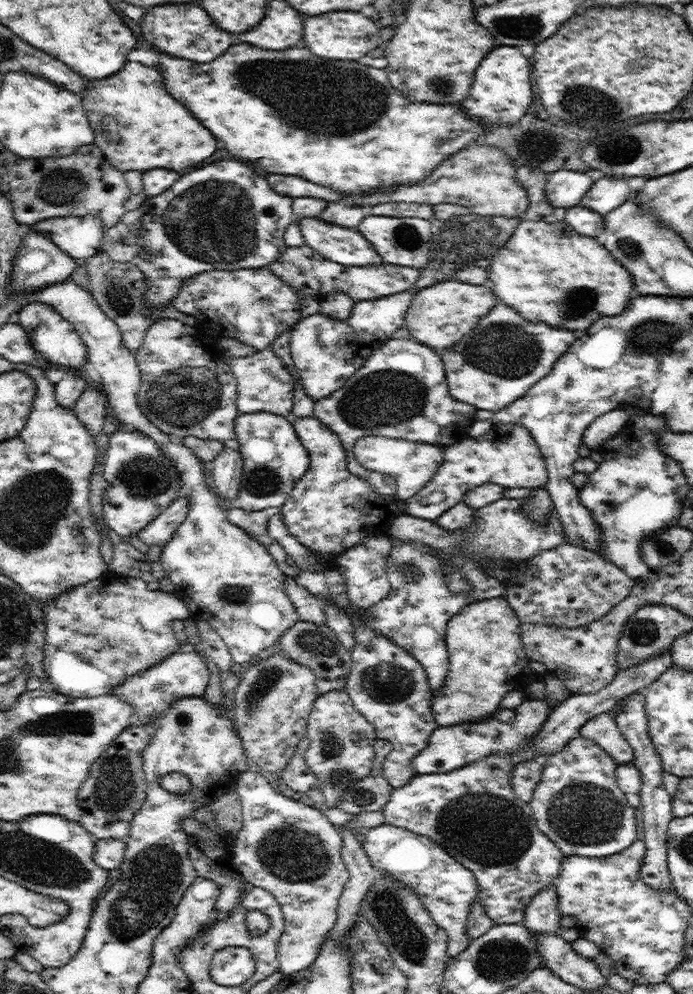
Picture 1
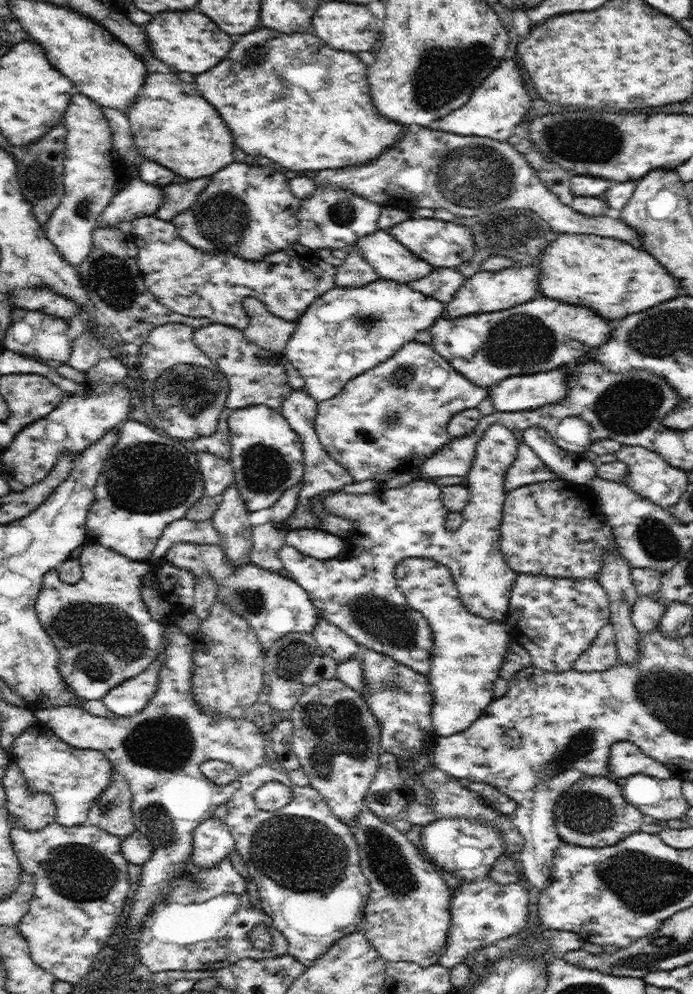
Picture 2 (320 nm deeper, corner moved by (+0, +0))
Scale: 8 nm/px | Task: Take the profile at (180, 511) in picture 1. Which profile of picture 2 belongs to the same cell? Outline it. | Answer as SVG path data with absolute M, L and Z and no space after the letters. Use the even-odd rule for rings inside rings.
M198 453L199 469L204 481L204 495L219 498L235 482L231 461L210 453Z

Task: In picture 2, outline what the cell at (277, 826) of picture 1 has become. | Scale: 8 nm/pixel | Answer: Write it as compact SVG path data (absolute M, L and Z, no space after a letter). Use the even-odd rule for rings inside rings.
M262 764L253 768L248 774L239 775L240 787L234 794L232 794L232 799L227 802L226 806L228 808L228 816L223 822L228 826L231 835L234 837L236 847L235 850L240 853L242 861L248 867L249 875L251 879L256 882L258 887L258 892L261 898L262 910L272 918L274 921L274 927L278 931L282 932L287 938L288 948L287 953L298 959L298 962L302 962L307 967L310 966L315 960L318 960L323 954L326 954L330 946L335 944L337 940L344 938L345 936L352 935L354 931L358 931L358 928L362 927L362 922L364 921L364 911L367 903L367 899L370 896L371 888L368 884L368 879L364 876L360 867L360 856L358 851L357 842L355 841L355 836L352 832L352 827L344 822L340 822L338 818L332 814L330 806L326 803L326 800L318 794L312 786L296 786L287 775L286 772L282 770L281 767L277 768L275 766L270 766L268 764ZM270 781L278 781L288 786L292 790L292 799L287 806L280 808L276 811L264 811L258 808L255 802L255 793L258 788L261 788L265 783Z

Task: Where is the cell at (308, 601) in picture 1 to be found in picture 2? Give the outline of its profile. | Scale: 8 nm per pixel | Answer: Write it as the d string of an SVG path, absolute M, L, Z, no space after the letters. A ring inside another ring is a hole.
M319 615L319 621L312 634L318 646L326 654L334 658L338 665L353 656L362 656L365 649L351 636L348 636L348 634L340 630L335 624L330 624L321 615Z

